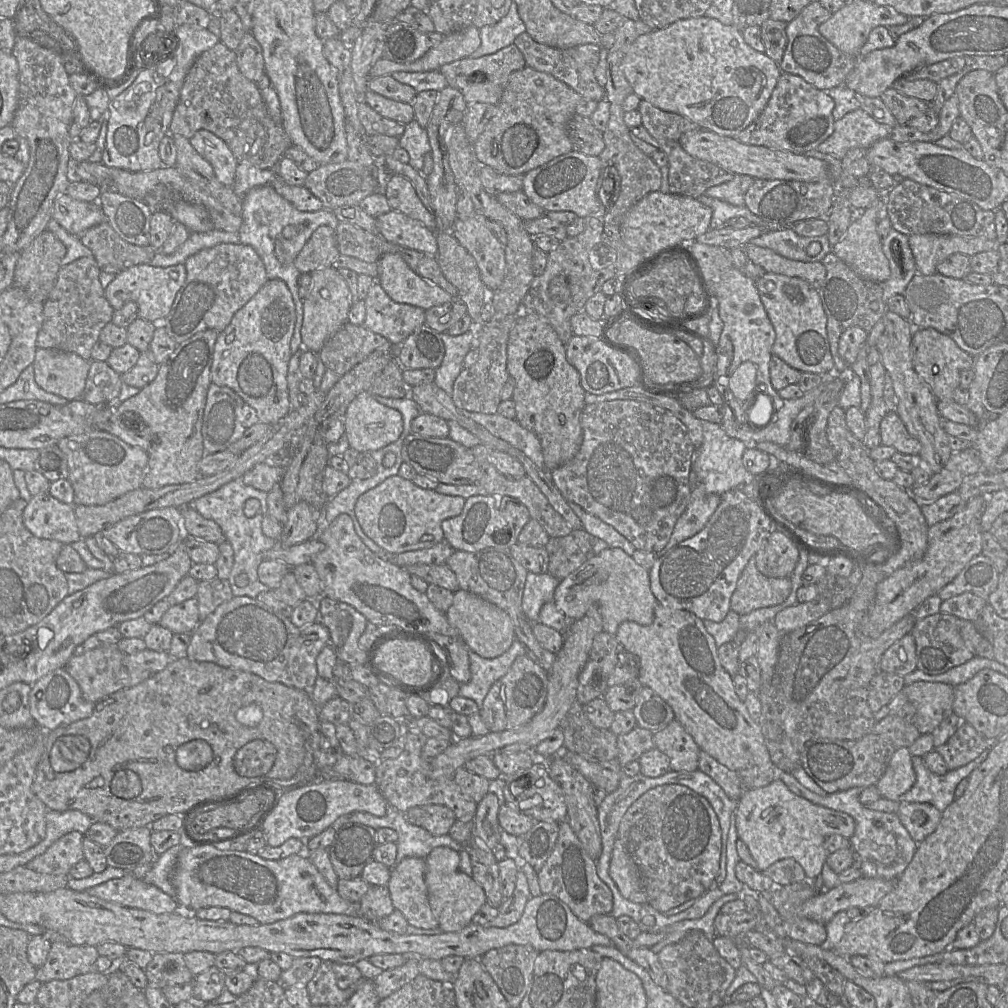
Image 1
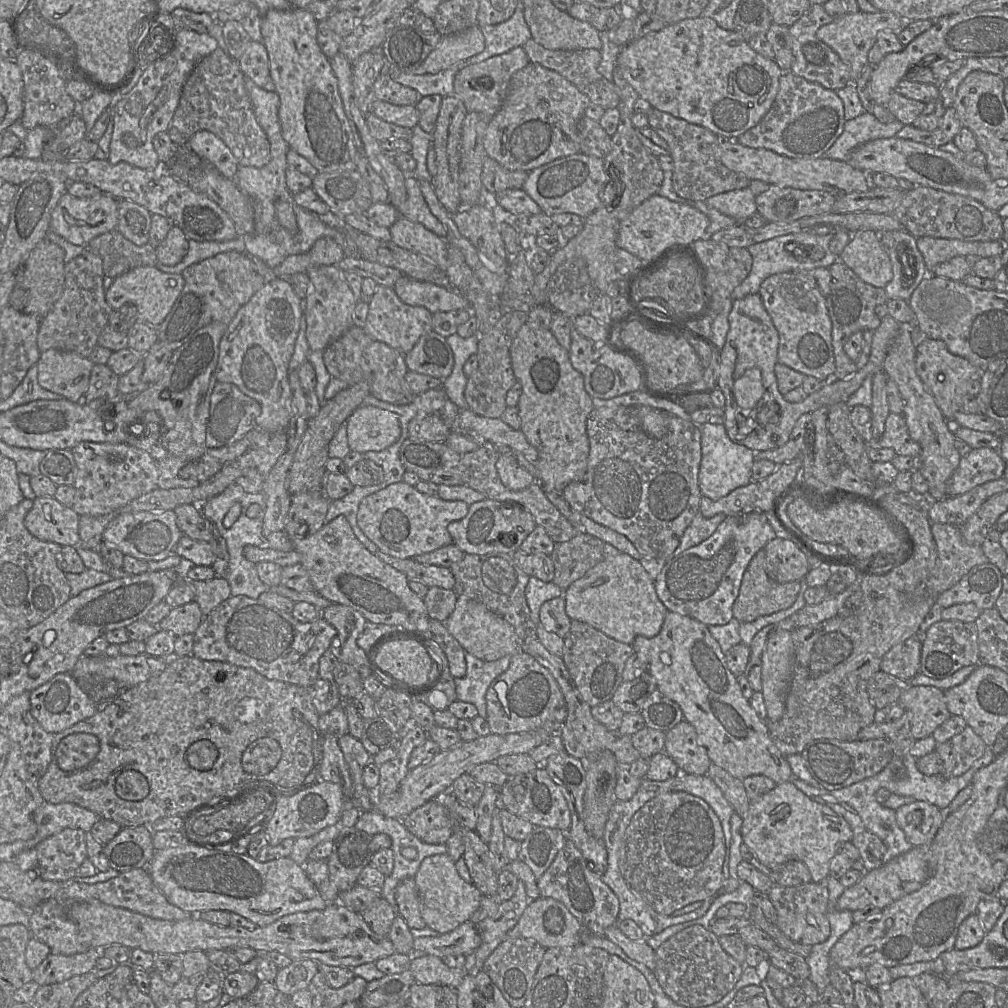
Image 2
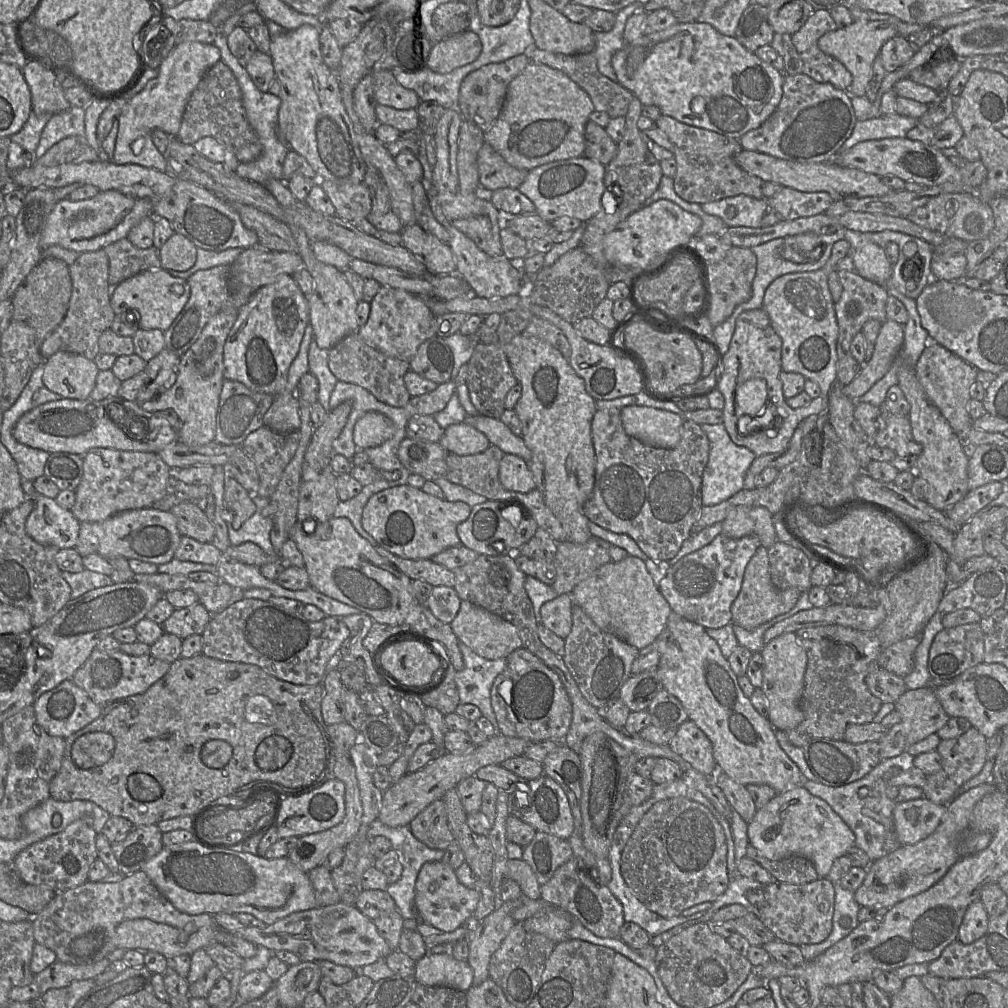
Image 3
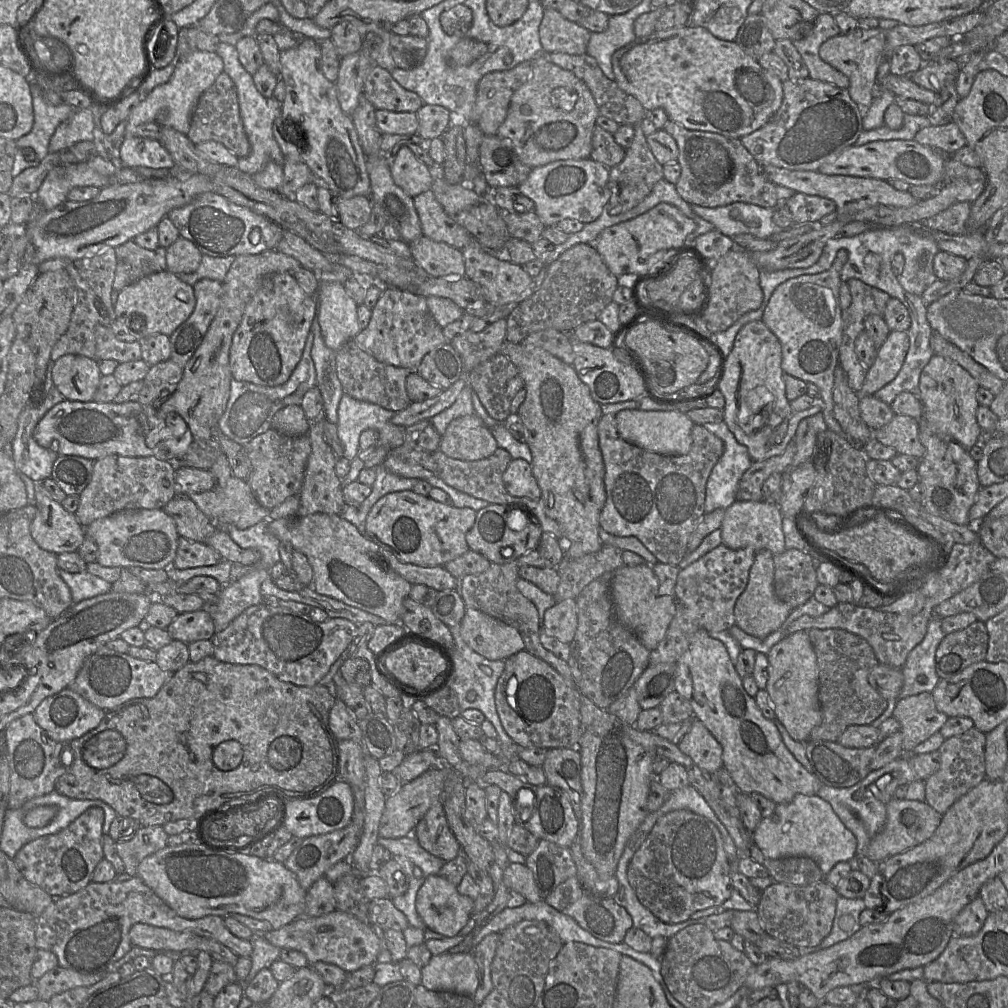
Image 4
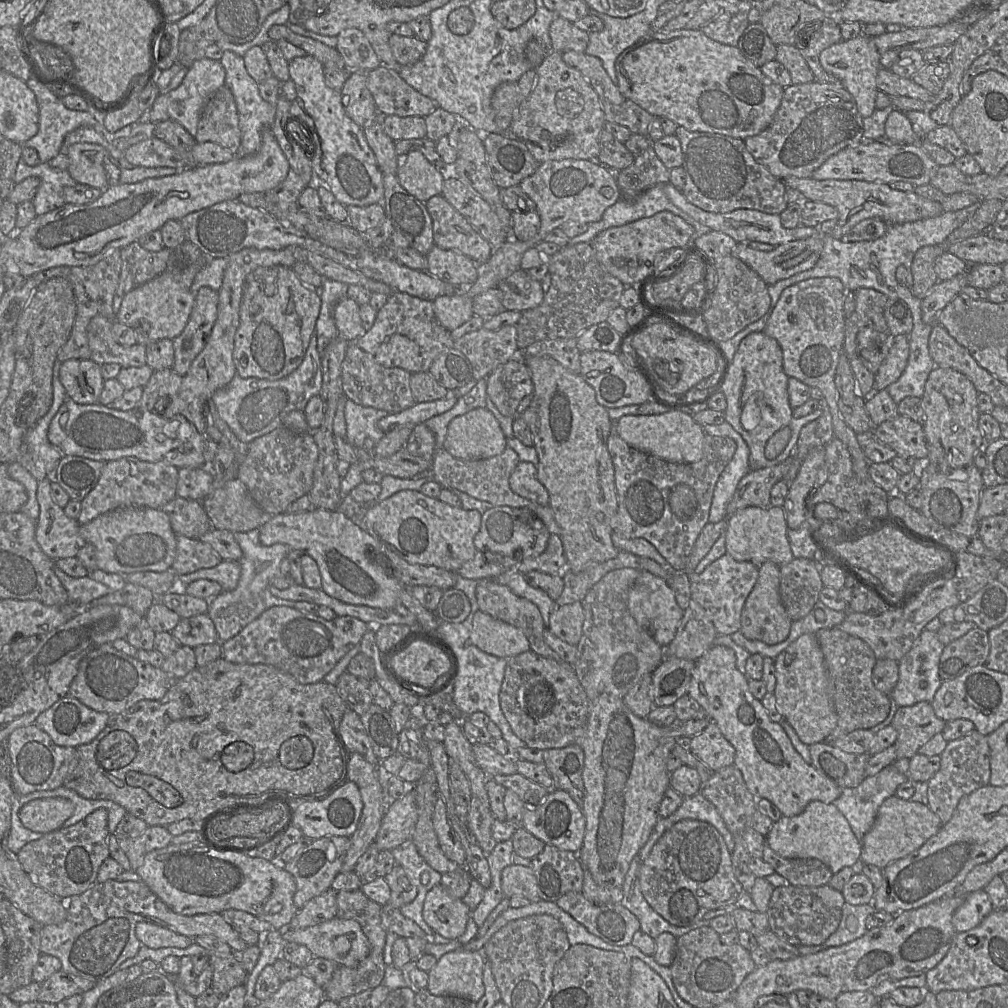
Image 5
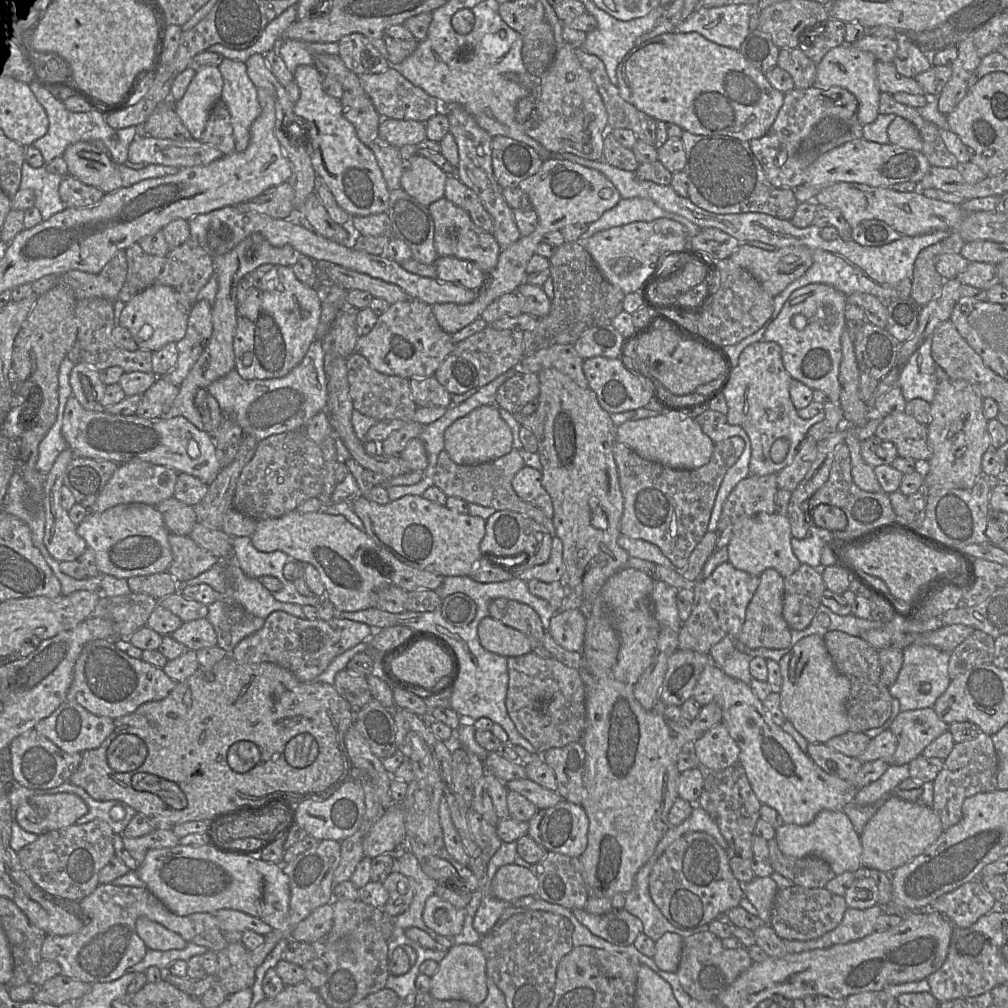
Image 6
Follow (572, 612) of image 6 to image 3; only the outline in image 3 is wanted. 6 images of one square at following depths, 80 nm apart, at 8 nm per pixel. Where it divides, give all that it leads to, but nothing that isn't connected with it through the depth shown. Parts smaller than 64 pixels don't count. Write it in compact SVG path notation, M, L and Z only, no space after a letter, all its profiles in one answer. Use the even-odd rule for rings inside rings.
M570 594L558 595L541 606L542 625L565 640L572 629L572 609Z

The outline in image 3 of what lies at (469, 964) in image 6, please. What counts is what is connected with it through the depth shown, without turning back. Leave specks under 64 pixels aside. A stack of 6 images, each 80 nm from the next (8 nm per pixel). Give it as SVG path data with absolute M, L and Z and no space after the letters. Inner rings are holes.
M427 953L415 964L414 979L427 986L449 986L466 992L473 985L473 970L467 961L456 960L449 953Z

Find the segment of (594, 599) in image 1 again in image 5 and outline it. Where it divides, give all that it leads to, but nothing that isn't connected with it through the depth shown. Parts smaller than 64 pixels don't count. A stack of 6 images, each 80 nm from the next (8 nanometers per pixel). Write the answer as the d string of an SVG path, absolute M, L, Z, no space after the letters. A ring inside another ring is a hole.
M641 570L640 575L628 593L628 610L639 625L647 629L655 641L666 648L674 639L683 617L673 590L667 581L649 571Z

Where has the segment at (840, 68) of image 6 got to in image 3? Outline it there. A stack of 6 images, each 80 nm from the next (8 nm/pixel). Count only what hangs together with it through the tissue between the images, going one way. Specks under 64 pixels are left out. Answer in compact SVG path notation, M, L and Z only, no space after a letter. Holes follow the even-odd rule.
M853 21L844 28L825 33L818 39L818 46L822 52L839 60L852 75L848 93L863 97L871 79L873 62L879 55L883 44L895 36L897 36L896 26L888 21Z

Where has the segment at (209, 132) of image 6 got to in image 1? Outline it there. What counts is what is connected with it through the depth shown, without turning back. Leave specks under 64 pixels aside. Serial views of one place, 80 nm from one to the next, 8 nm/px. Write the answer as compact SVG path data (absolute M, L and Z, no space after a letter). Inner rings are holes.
M220 41L193 62L169 124L169 134L178 134L188 140L198 130L210 131L222 139L237 164L249 163L260 169L275 168L292 146L283 125L270 117L256 83L239 71L235 52Z

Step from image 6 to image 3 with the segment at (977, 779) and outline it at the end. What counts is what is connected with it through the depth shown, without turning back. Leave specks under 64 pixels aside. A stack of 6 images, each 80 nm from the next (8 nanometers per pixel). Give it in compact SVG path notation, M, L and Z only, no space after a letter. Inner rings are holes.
M971 726L956 738L941 740L936 751L942 758L942 767L927 776L923 793L931 802L946 806L961 792L962 786L982 770L987 760L987 738Z

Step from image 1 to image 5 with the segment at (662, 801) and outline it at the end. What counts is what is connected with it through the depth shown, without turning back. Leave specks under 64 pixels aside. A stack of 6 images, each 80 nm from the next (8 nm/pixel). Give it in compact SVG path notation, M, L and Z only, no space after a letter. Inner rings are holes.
M683 819L673 824L657 840L639 869L640 889L650 906L675 926L688 926L703 919L706 912L734 904L743 891L734 876L731 853L723 837L711 824Z

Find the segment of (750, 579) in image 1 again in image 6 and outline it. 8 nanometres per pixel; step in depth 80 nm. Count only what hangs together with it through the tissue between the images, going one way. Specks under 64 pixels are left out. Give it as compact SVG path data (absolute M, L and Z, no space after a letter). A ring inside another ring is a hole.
M768 568L761 573L759 579L759 585L747 606L745 621L737 639L751 649L787 648L791 643L791 629L783 617L784 578L777 570Z

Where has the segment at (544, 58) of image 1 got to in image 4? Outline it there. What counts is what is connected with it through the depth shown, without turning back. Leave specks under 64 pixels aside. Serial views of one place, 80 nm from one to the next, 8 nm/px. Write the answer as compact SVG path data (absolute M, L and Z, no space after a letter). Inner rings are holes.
M544 53L544 56L553 64L575 74L576 77L587 85L601 115L615 121L619 125L627 124L632 126L638 123L640 124L647 116L647 111L634 96L624 92L619 88L616 81L610 80L605 76L594 57L587 55L586 53L583 55Z

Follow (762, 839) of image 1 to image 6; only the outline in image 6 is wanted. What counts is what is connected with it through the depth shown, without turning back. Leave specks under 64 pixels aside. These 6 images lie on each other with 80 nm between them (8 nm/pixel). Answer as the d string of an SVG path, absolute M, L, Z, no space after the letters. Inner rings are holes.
M823 810L808 825L786 824L776 829L775 837L781 852L790 857L816 856L826 861L836 875L857 871L861 865L862 844L848 816L842 811Z

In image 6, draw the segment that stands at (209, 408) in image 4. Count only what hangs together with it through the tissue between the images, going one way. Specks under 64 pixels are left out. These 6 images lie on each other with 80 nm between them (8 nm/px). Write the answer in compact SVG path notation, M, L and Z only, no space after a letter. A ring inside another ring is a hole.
M254 233L246 237L230 252L213 257L214 275L217 278L218 291L212 309L212 335L204 351L179 386L179 393L170 409L163 412L161 418L171 419L182 416L199 430L204 430L201 415L195 405L195 396L199 389L207 388L212 382L235 369L233 341L237 326L237 287L239 282L245 275L266 264L291 267L297 256L298 253L292 246L274 247L261 234Z

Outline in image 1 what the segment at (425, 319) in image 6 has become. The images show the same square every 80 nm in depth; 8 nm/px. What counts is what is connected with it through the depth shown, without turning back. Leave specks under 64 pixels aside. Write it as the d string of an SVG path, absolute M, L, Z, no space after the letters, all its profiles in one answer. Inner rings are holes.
M375 281L364 300L366 317L363 326L400 346L418 327L425 324L425 310L392 300Z

